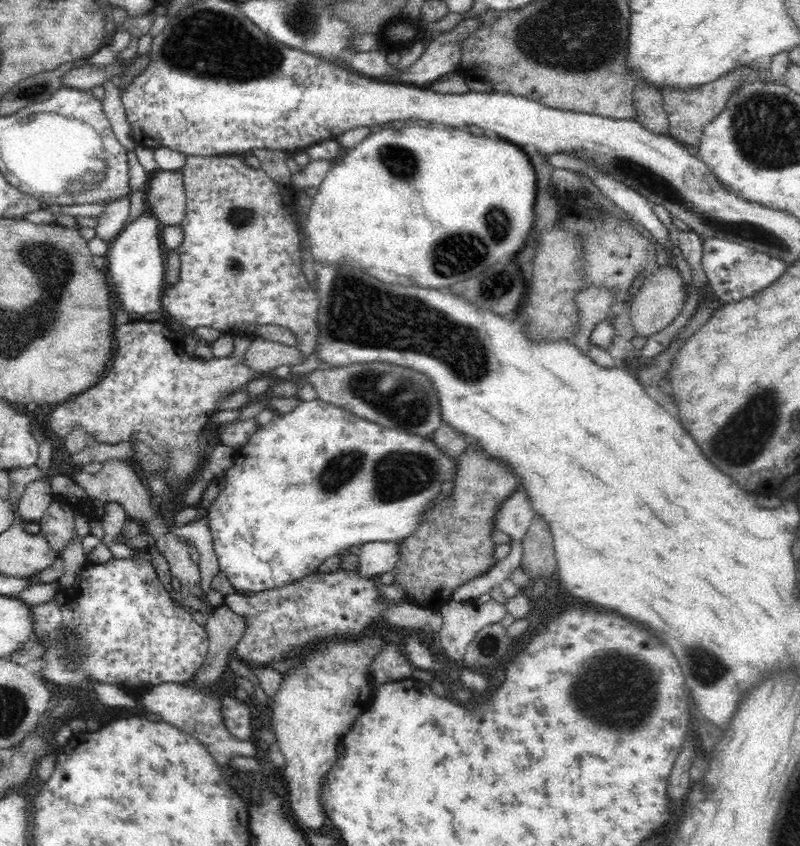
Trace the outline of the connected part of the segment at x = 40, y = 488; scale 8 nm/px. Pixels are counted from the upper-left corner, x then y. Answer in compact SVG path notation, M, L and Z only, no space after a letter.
M48 480L31 482L22 493L15 514L20 516L22 521L38 523L51 498L52 488Z

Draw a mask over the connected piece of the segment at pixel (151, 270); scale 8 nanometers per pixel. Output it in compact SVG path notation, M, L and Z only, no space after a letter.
M143 212L136 220L132 221L117 237L116 242L109 242L112 248L108 250L108 268L114 286L118 288L118 300L122 302L126 312L136 312L136 318L148 314L148 312L160 312L162 314L162 296L164 291L164 272L166 255L162 248L161 222L158 217L150 212Z

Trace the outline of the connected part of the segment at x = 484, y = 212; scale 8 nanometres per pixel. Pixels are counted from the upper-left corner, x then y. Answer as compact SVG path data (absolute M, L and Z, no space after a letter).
M406 128L406 130L380 130L376 134L369 134L358 142L358 146L351 147L336 164L332 164L325 179L317 188L317 193L312 198L312 208L308 213L308 222L305 222L309 248L314 262L350 262L352 266L358 266L358 270L366 270L368 274L374 274L380 282L414 282L414 286L438 286L448 288L456 282L462 282L482 274L486 268L500 262L506 254L514 256L524 248L526 238L532 233L534 222L535 198L537 195L537 176L532 163L526 153L514 144L508 142L492 142L482 136L468 136L468 133L460 132L460 128Z

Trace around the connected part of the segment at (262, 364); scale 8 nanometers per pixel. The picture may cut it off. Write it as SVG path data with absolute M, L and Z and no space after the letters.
M256 337L244 352L245 366L256 373L268 373L280 366L302 365L305 357L296 346L286 346Z

